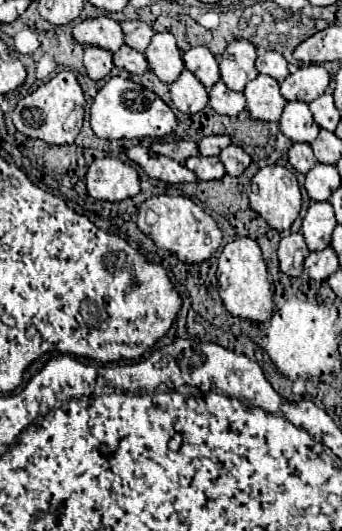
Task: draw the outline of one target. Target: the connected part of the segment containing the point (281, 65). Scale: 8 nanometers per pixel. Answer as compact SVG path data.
M260 47L258 49L258 59L256 59L256 69L258 73L270 75L276 81L284 81L284 77L290 73L288 71L288 61L278 53L278 51L270 51Z

